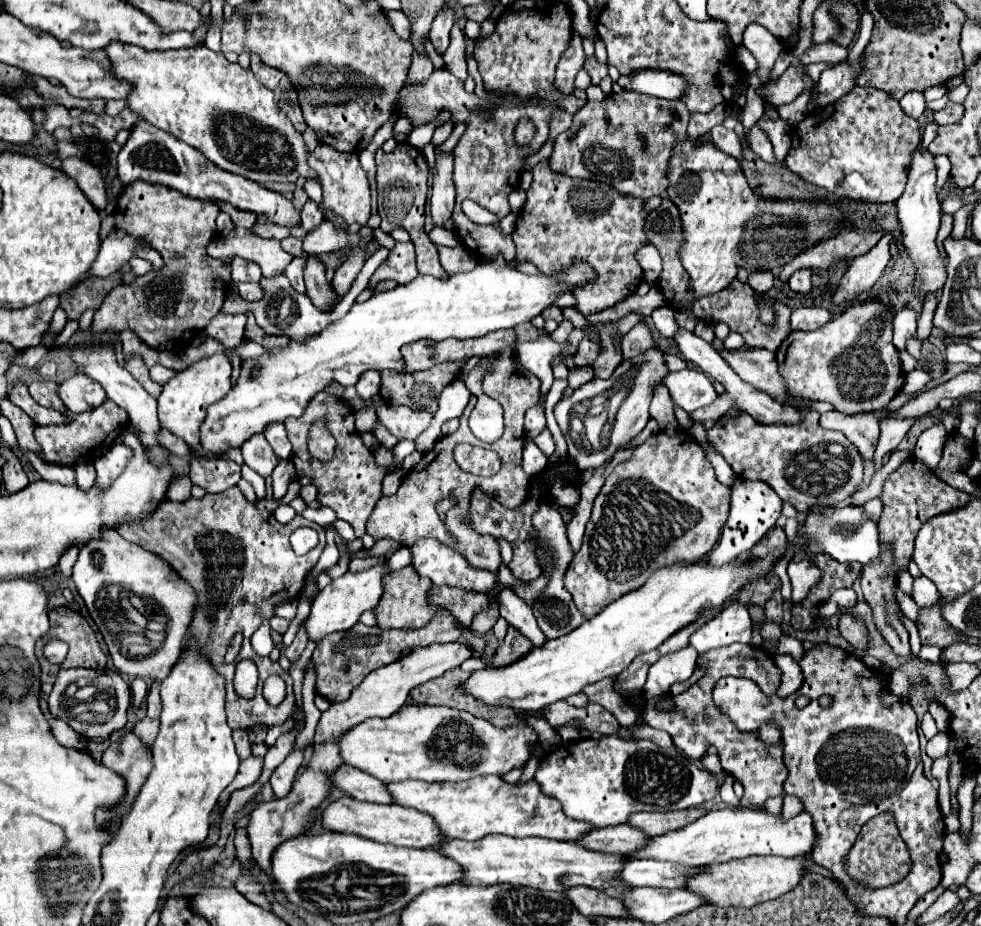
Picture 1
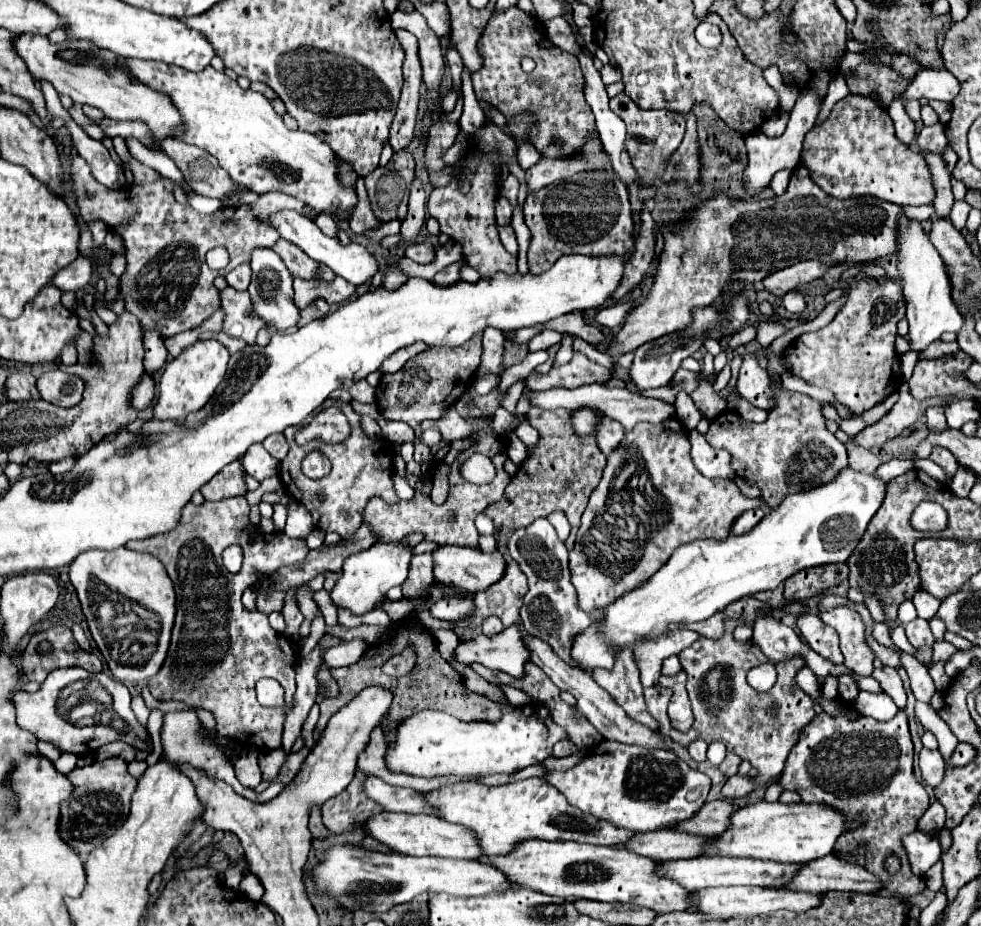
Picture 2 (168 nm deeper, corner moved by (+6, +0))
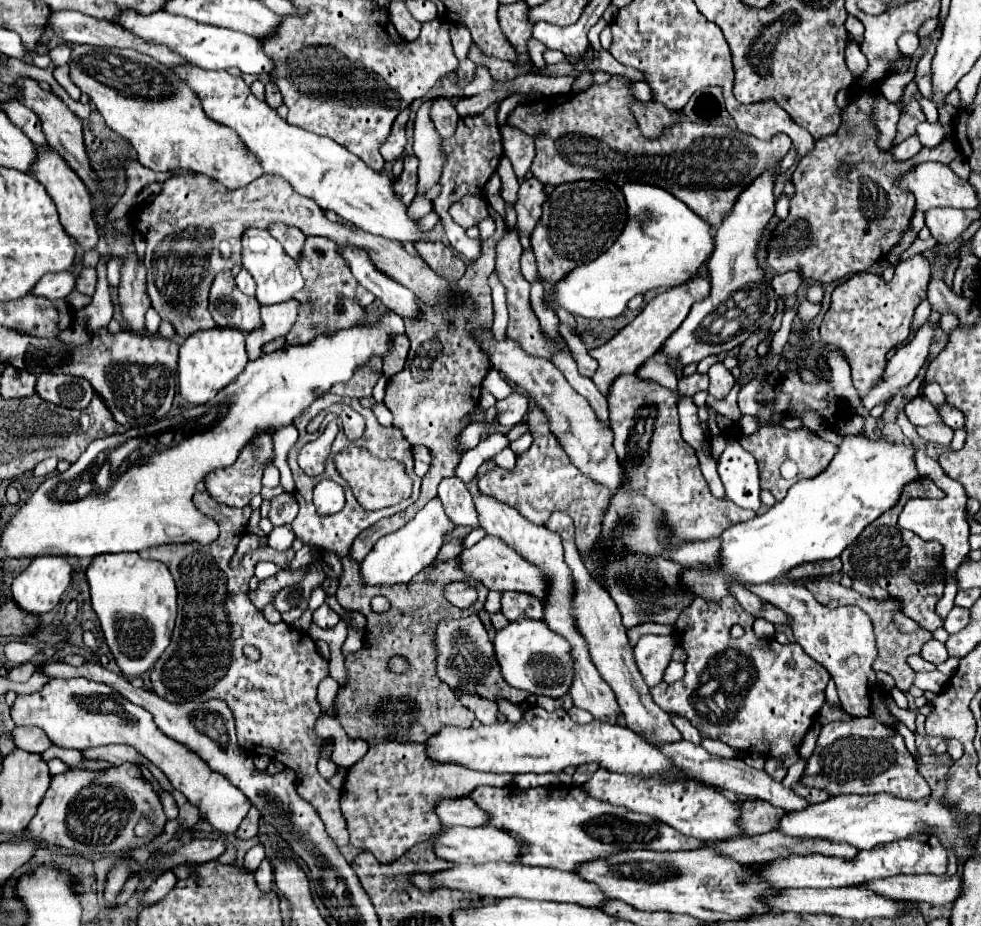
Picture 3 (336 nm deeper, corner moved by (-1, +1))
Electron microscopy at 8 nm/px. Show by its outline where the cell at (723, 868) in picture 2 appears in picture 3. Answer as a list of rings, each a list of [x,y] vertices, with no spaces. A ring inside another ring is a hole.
[[[917,836],[917,840],[899,840],[897,844],[859,850],[851,860],[833,856],[789,856],[789,860],[767,862],[759,874],[773,884],[773,888],[849,888],[897,874],[945,874],[947,864],[949,858],[947,852],[941,852],[939,840],[933,840],[933,836]]]

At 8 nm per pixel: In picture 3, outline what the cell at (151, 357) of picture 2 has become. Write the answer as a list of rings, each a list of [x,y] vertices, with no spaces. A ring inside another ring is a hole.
[[[149,308],[149,312],[145,314],[145,328],[147,328],[147,332],[149,332],[149,334],[157,334],[159,322],[161,322],[159,314],[157,314],[153,308]]]

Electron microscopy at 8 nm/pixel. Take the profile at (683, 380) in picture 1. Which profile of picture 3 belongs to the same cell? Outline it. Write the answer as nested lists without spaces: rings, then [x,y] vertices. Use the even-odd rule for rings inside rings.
[[[513,392],[505,400],[499,400],[495,406],[497,406],[497,418],[495,418],[497,424],[513,428],[515,424],[523,422],[525,410],[529,408],[529,398],[525,394]]]

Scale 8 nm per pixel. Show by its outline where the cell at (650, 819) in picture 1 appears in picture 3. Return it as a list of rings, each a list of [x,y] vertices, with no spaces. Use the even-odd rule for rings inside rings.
[[[745,800],[741,806],[743,806],[741,828],[745,830],[747,836],[773,832],[779,826],[781,816],[785,816],[785,810],[765,804],[761,800]]]

